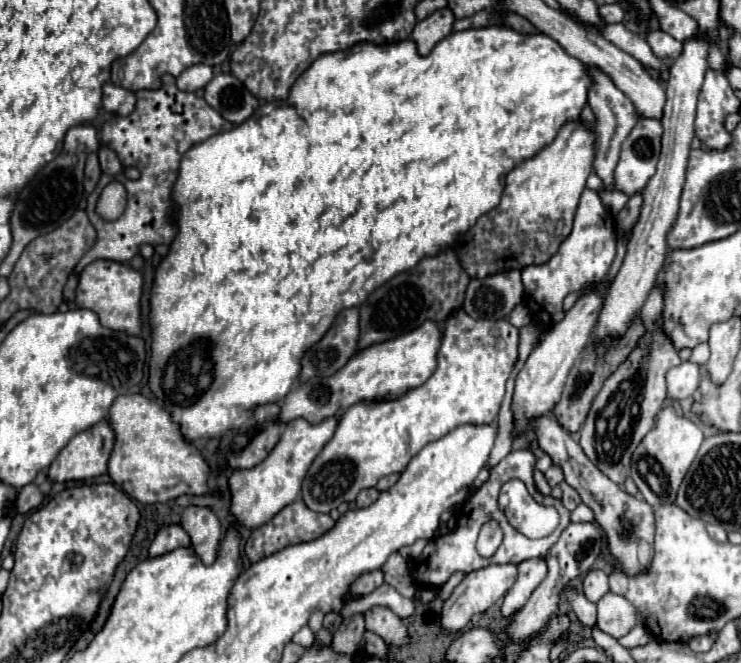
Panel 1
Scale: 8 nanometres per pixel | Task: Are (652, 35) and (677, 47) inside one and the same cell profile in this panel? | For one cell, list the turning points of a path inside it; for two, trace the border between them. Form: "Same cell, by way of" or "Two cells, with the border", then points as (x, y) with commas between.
Same cell, by way of (661, 48)

